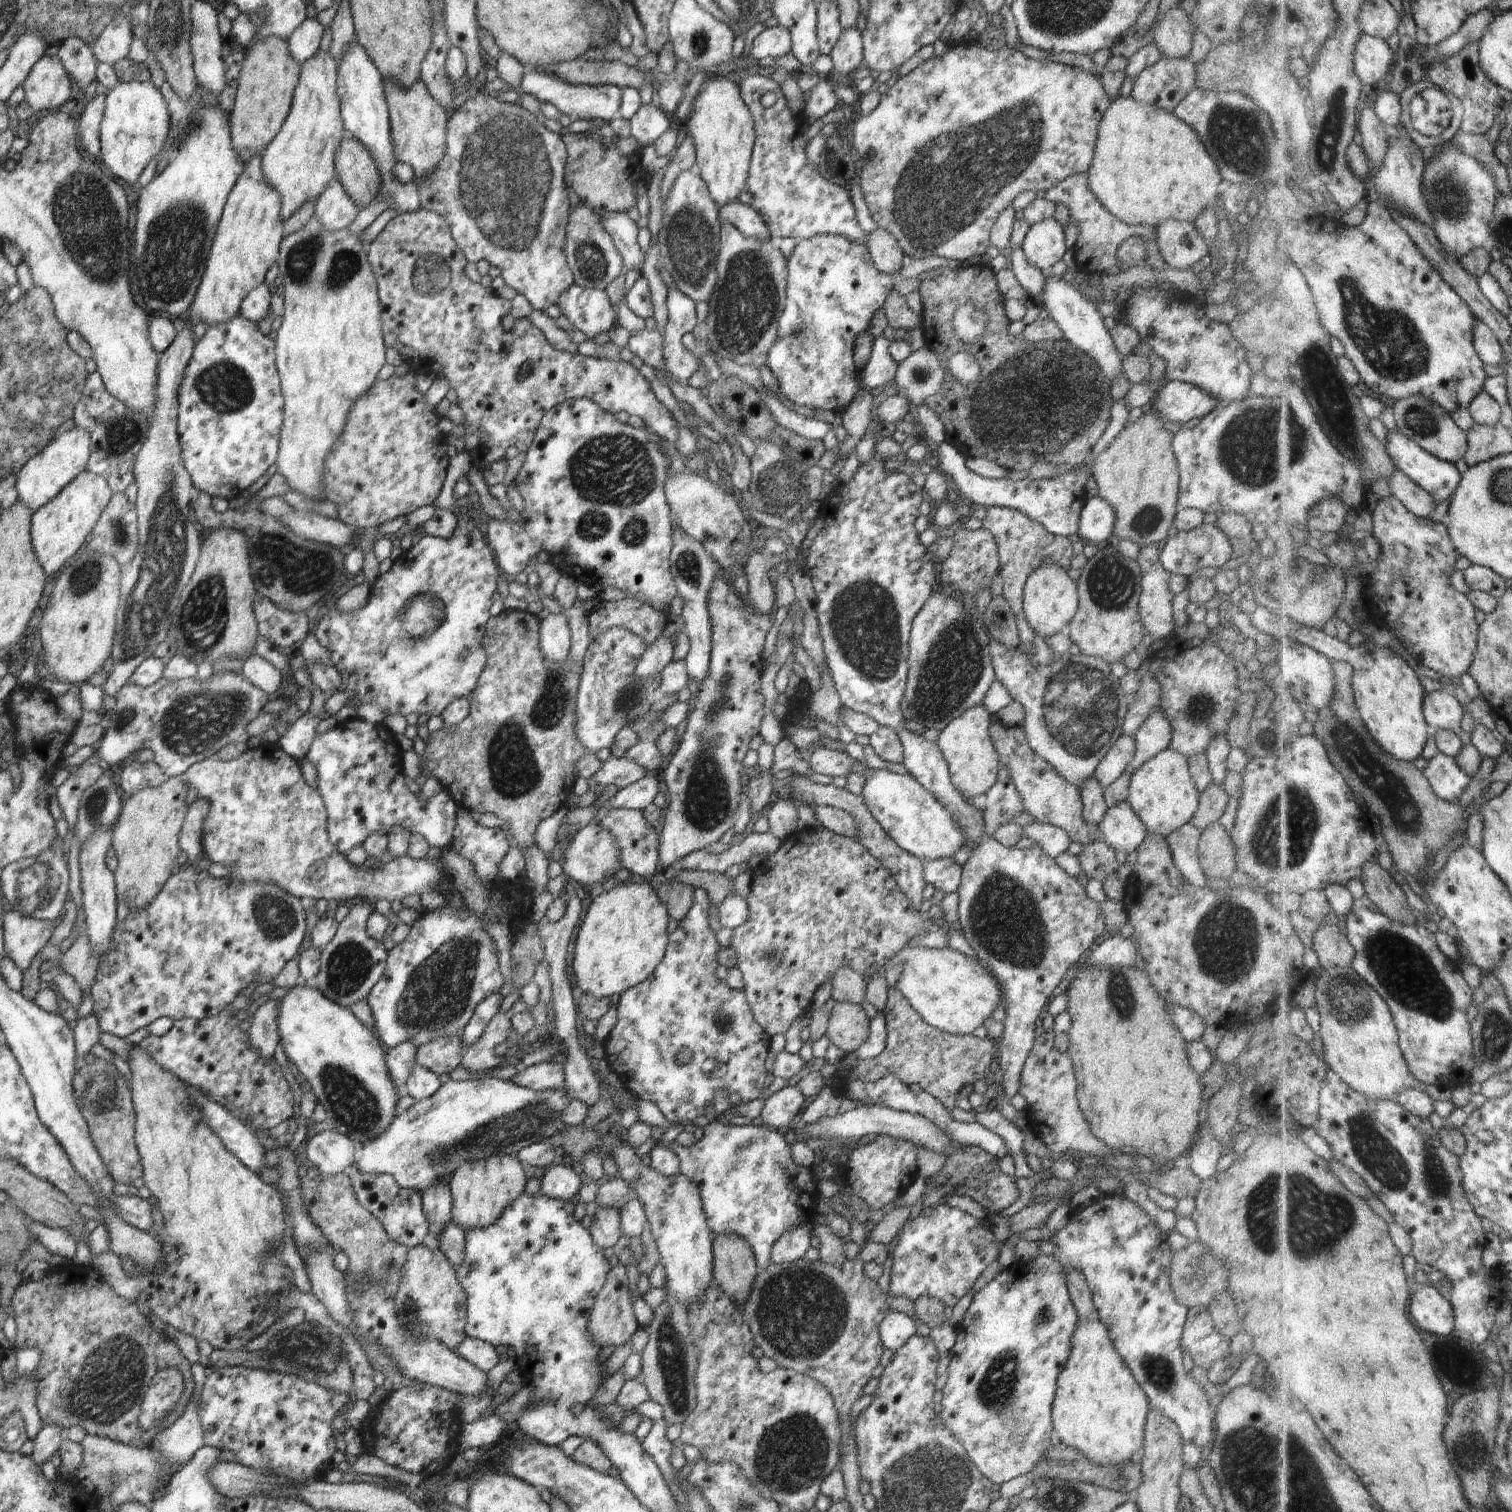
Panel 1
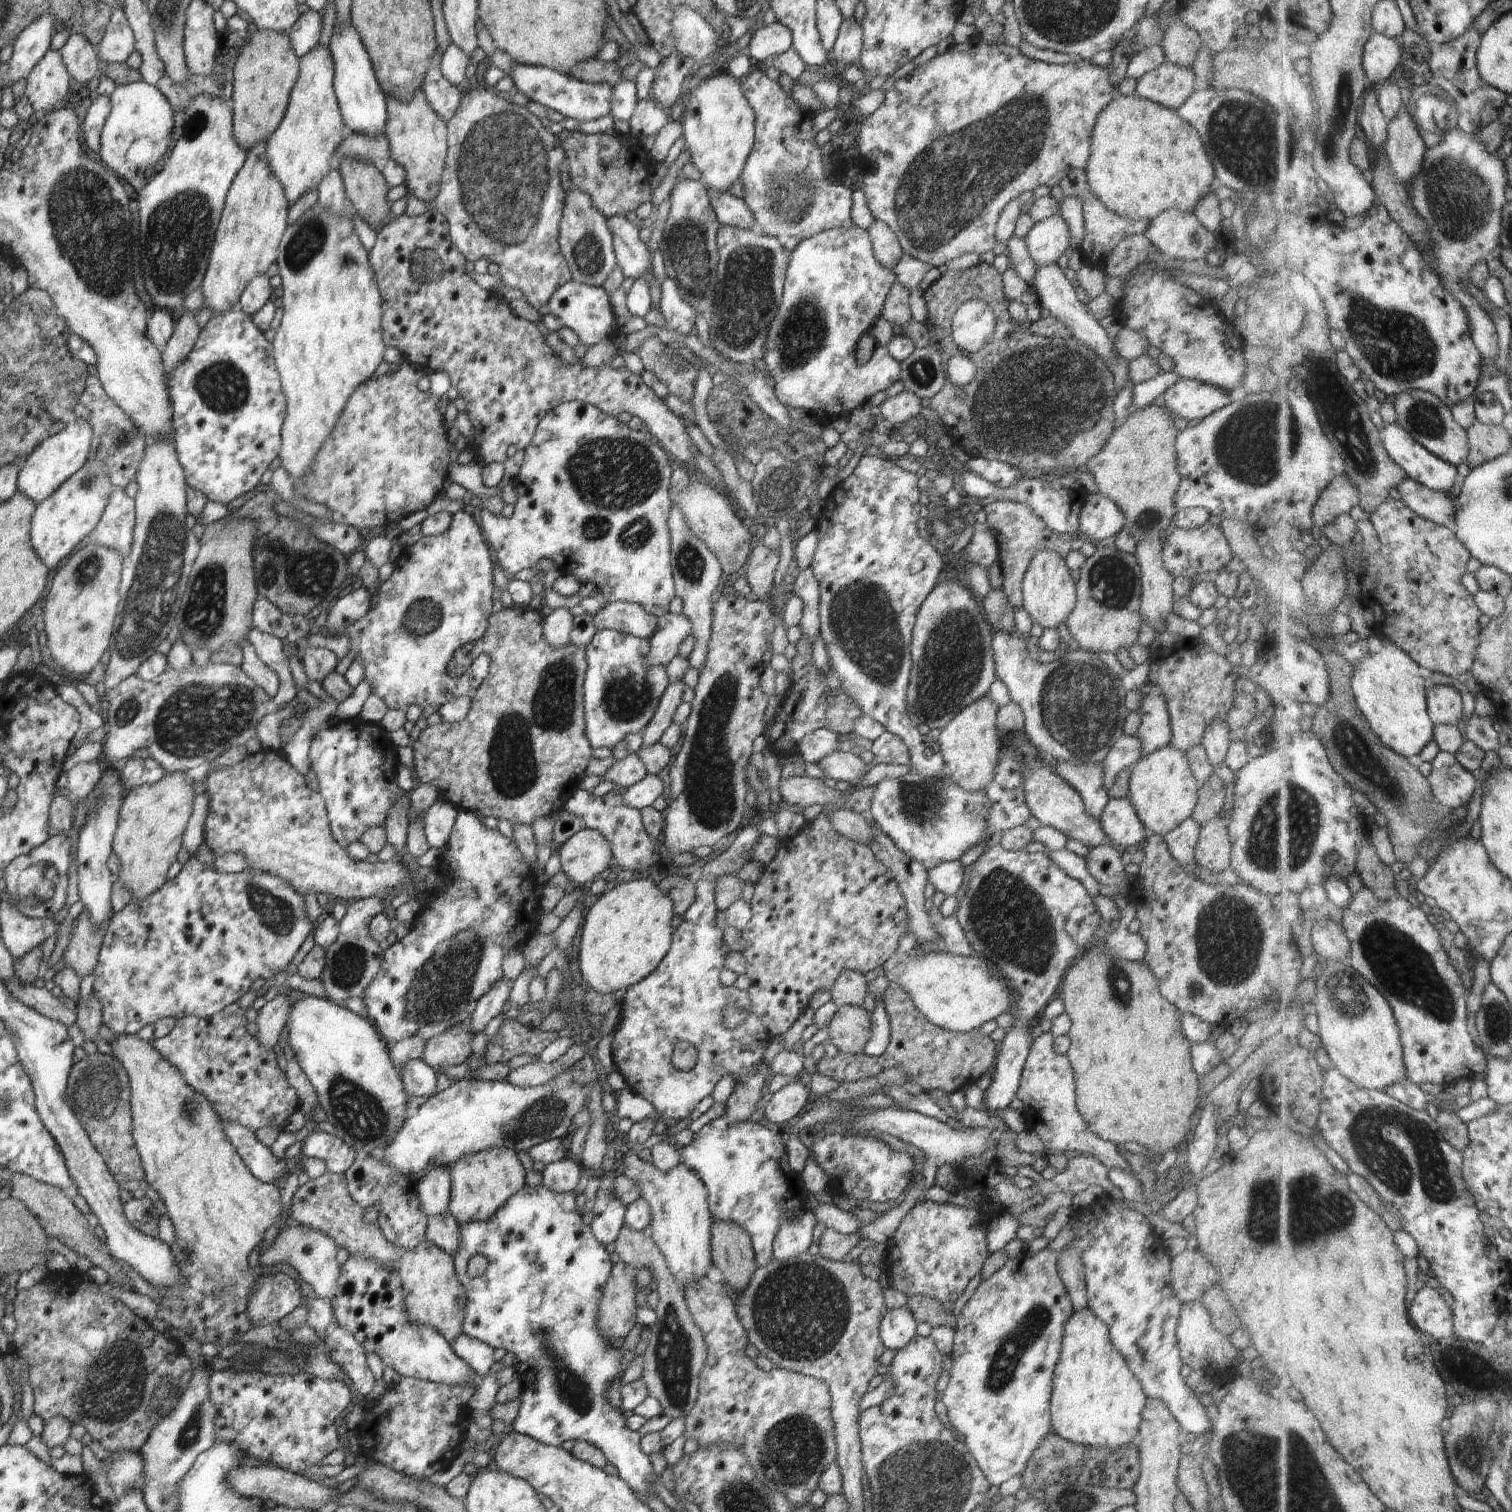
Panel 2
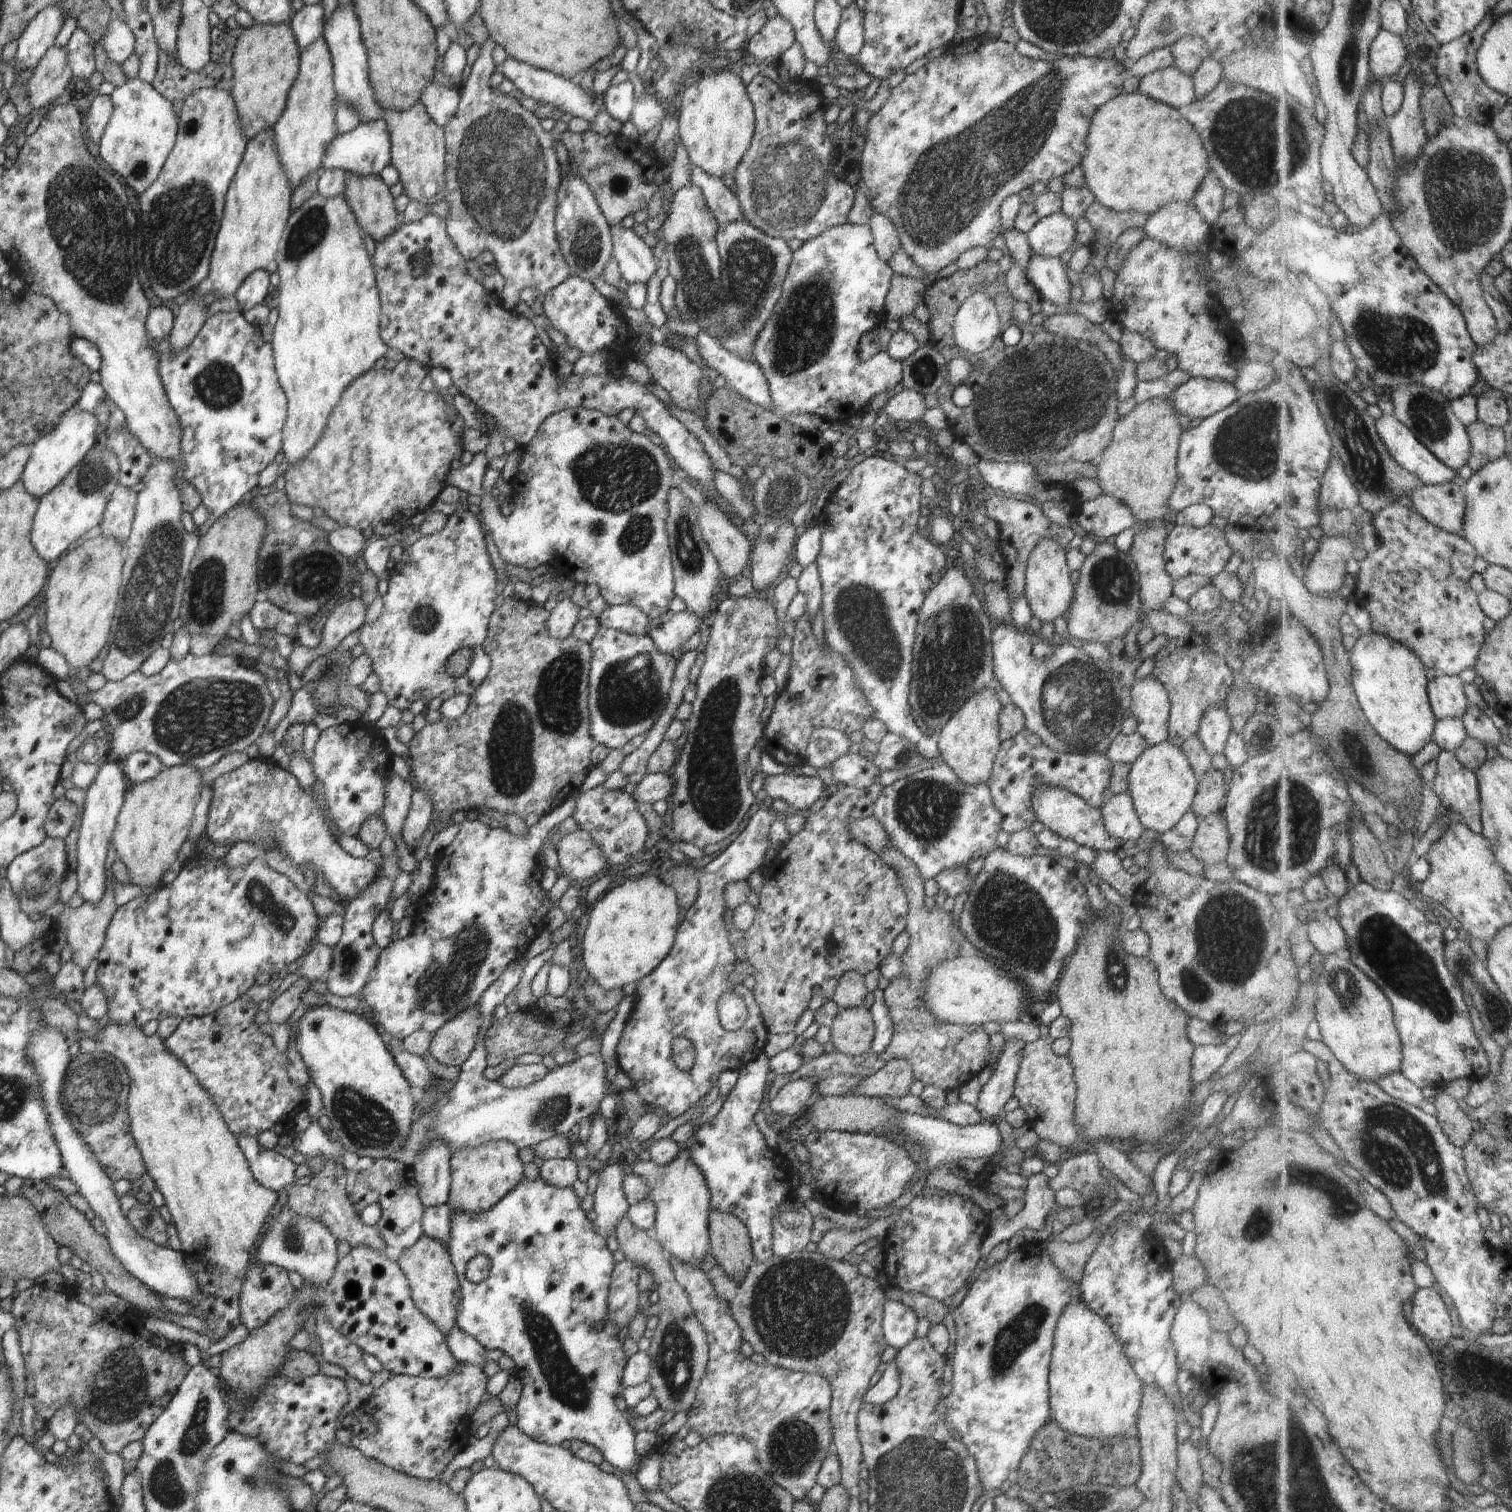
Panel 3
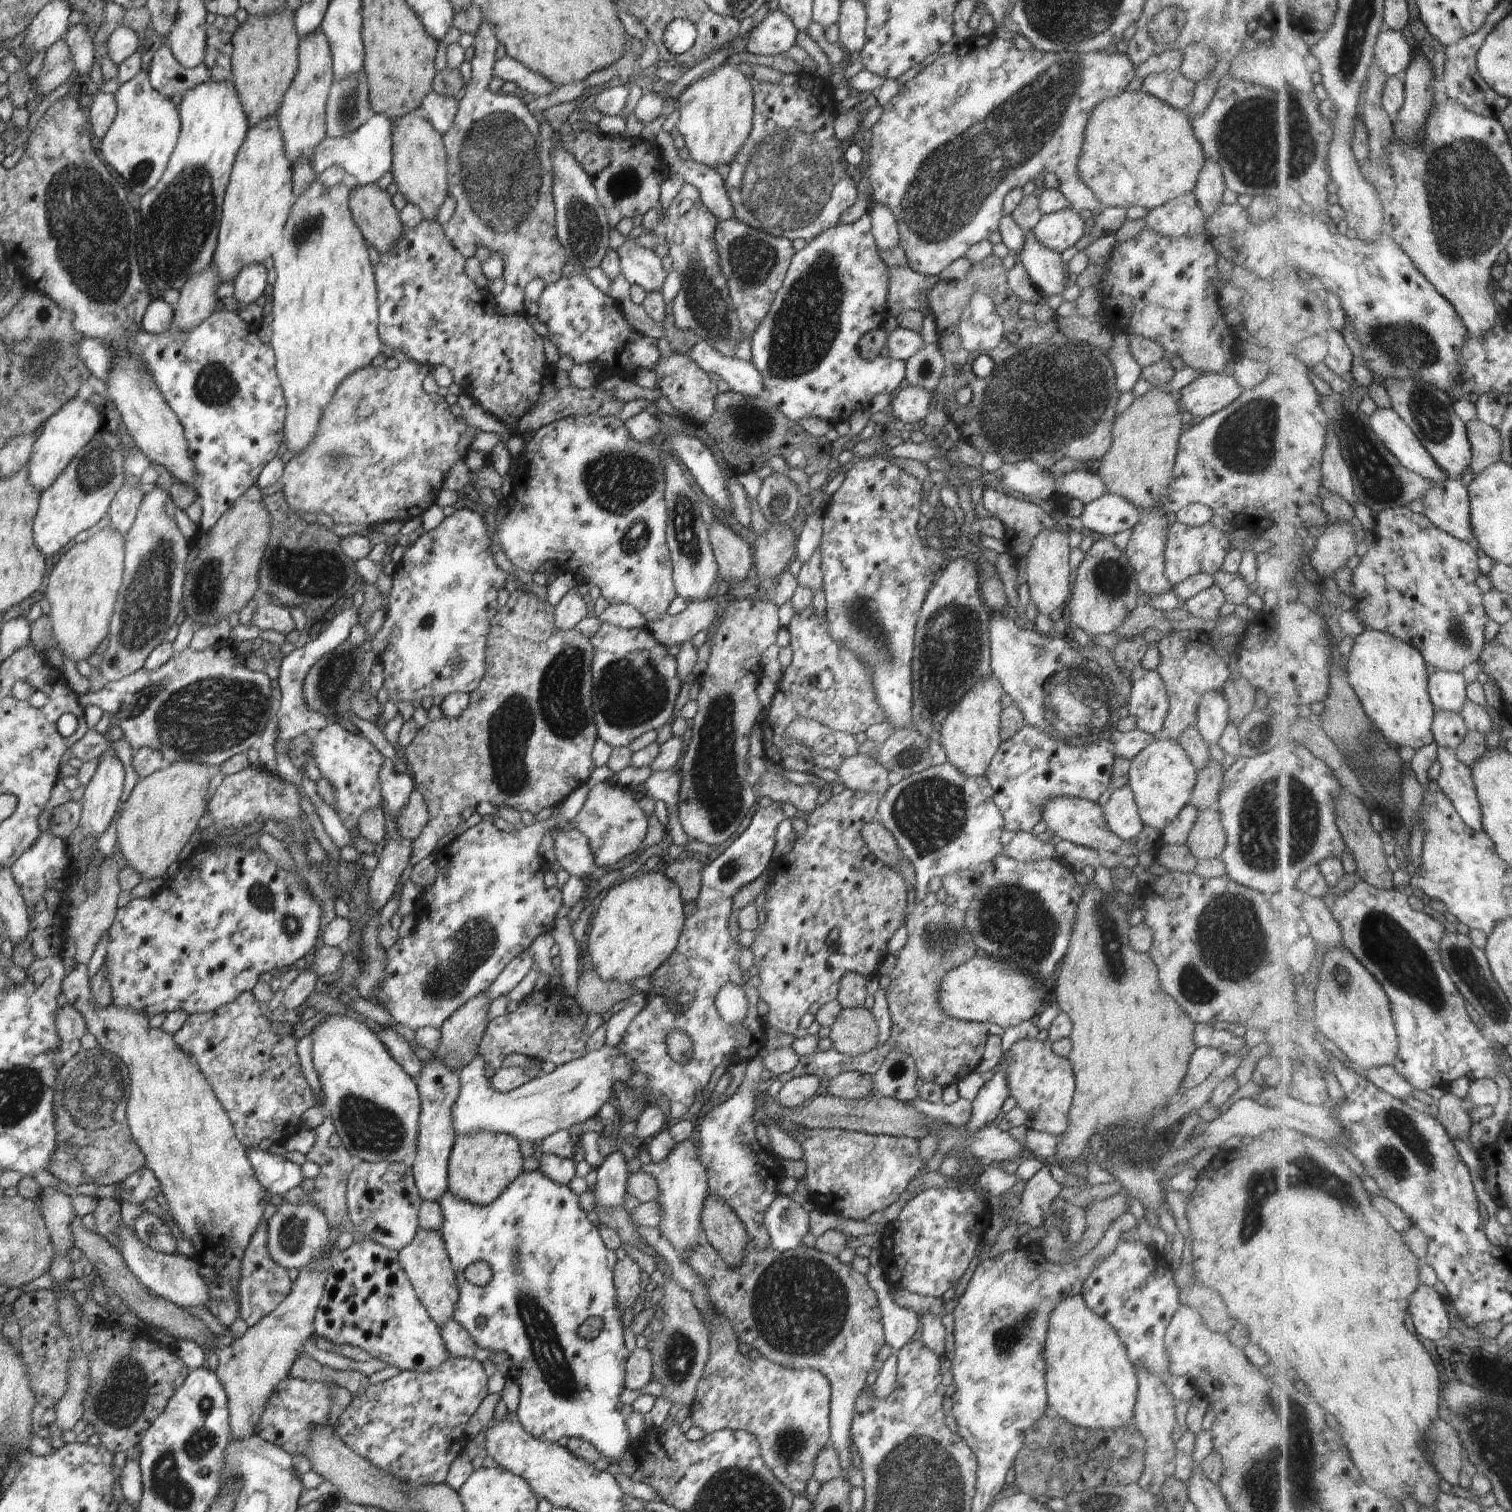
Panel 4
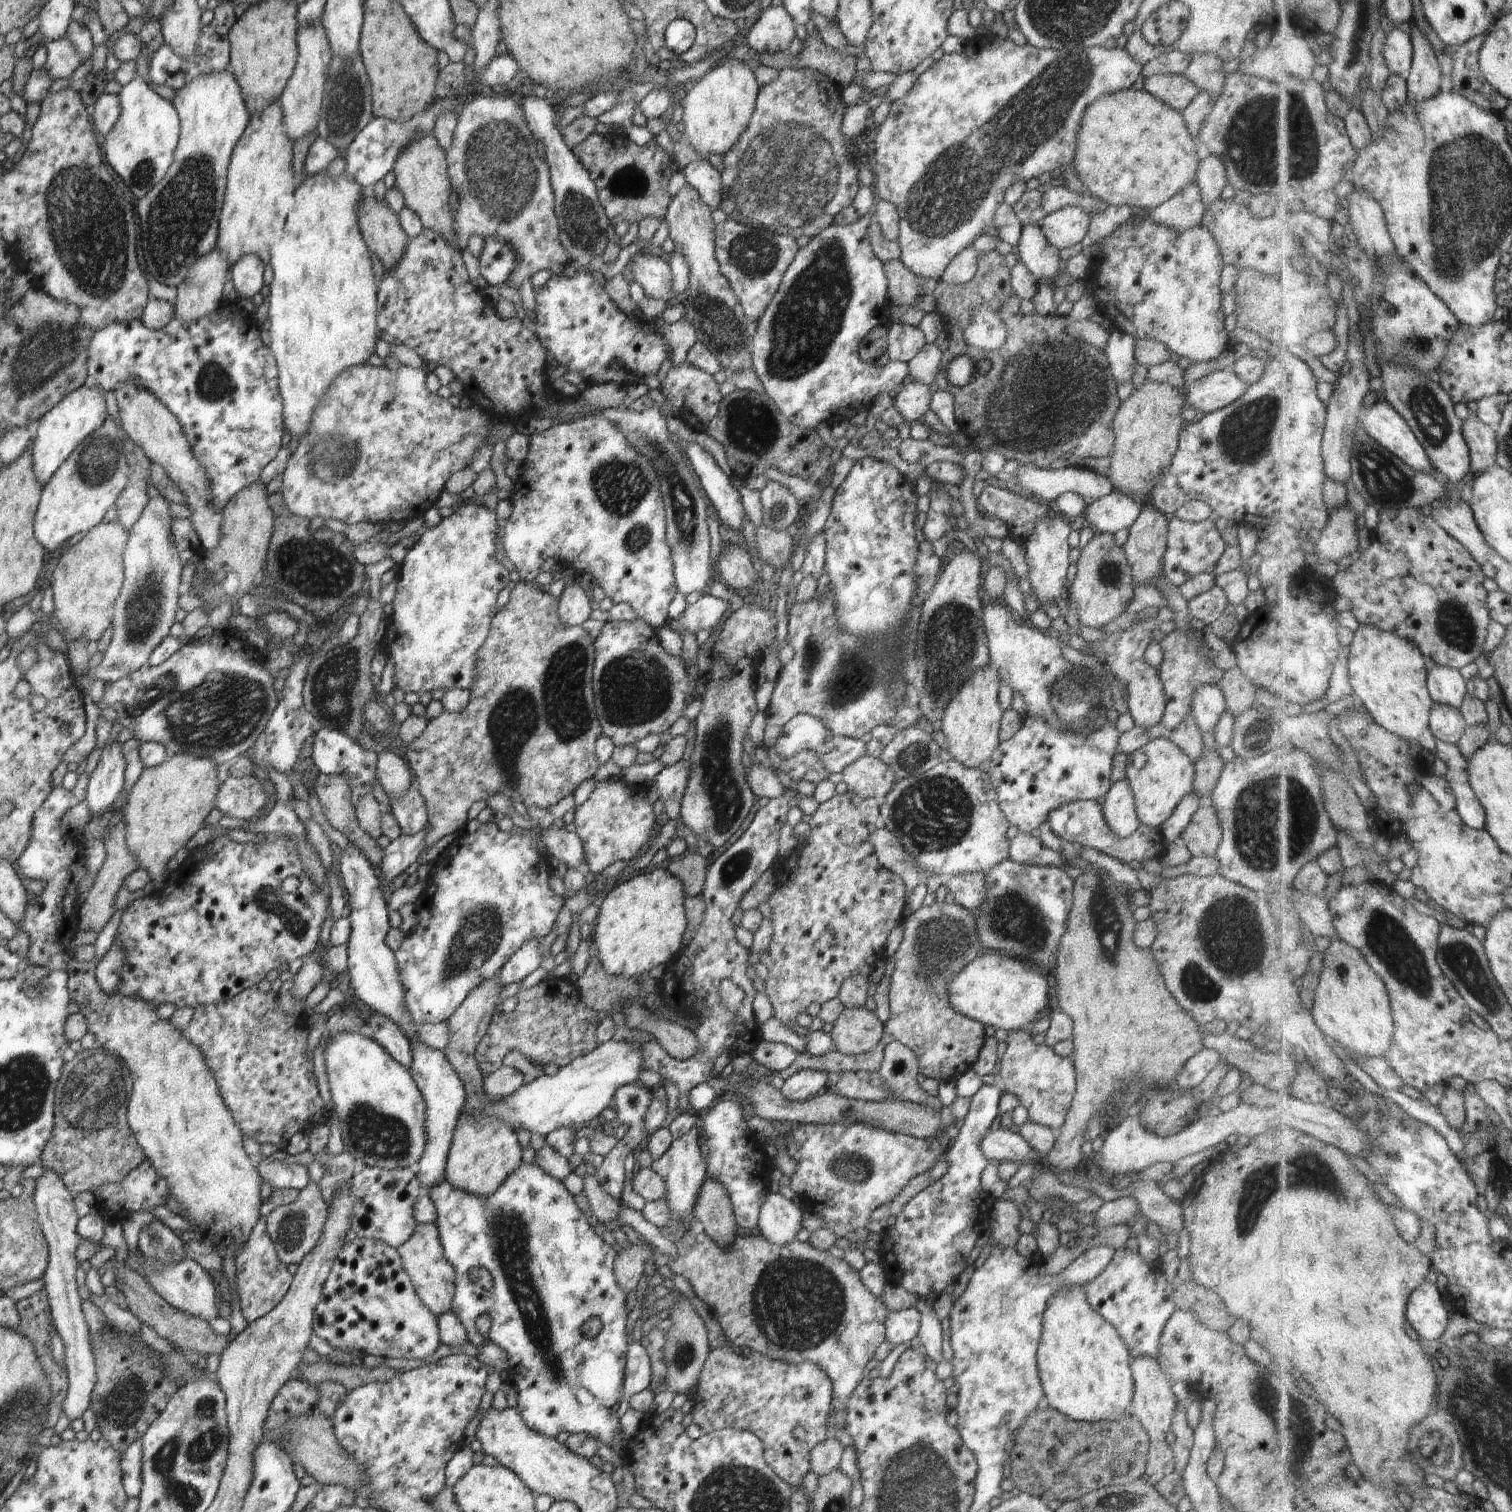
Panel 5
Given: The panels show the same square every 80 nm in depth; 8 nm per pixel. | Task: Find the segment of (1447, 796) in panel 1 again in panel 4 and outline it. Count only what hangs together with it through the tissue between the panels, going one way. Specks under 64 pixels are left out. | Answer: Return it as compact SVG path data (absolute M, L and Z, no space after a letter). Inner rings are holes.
M1439 747L1438 761L1443 768L1438 779L1440 786L1452 799L1463 819L1477 831L1484 831L1484 813L1473 768L1463 763L1458 751L1452 747Z

